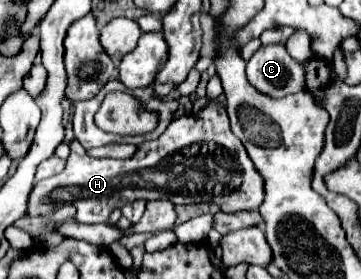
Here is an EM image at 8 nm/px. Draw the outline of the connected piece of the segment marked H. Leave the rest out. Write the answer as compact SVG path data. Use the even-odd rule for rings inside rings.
M209 101L199 113L181 115L169 123L169 127L155 139L141 143L137 151L129 159L97 159L87 155L83 145L73 139L71 141L71 155L69 163L65 165L63 173L43 179L35 183L35 191L31 191L29 199L29 215L51 215L61 205L61 189L75 191L71 203L77 207L77 221L79 223L109 223L109 213L115 207L123 207L137 199L167 199L173 205L191 205L191 203L215 203L223 213L235 211L251 211L257 209L265 199L265 181L261 173L255 169L251 157L243 143L231 133L229 119L225 111L225 101Z

